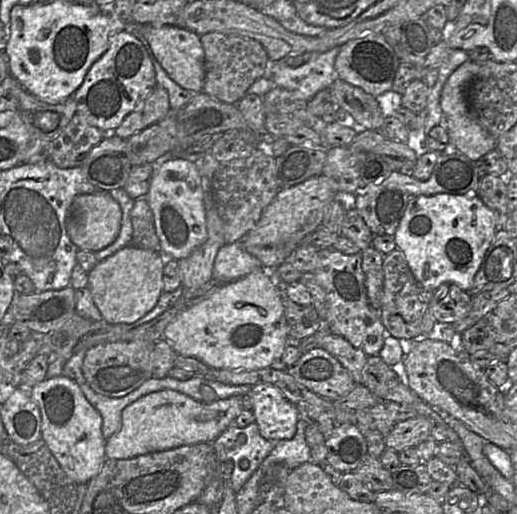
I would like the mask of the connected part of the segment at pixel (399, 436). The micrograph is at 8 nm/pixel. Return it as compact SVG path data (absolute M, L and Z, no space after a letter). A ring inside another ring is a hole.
M425 416L398 422L385 436L386 448L397 453L410 447L416 448L430 436L434 426L434 421Z

